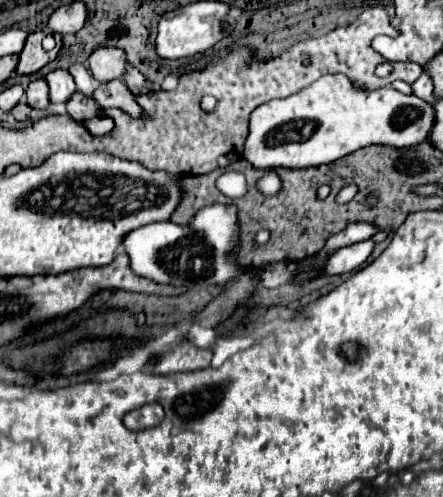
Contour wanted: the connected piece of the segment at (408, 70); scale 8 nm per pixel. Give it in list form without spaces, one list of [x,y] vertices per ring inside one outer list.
[[[395,63],[395,71],[391,73],[391,81],[403,79],[405,83],[413,83],[421,75],[421,67],[417,63]]]

